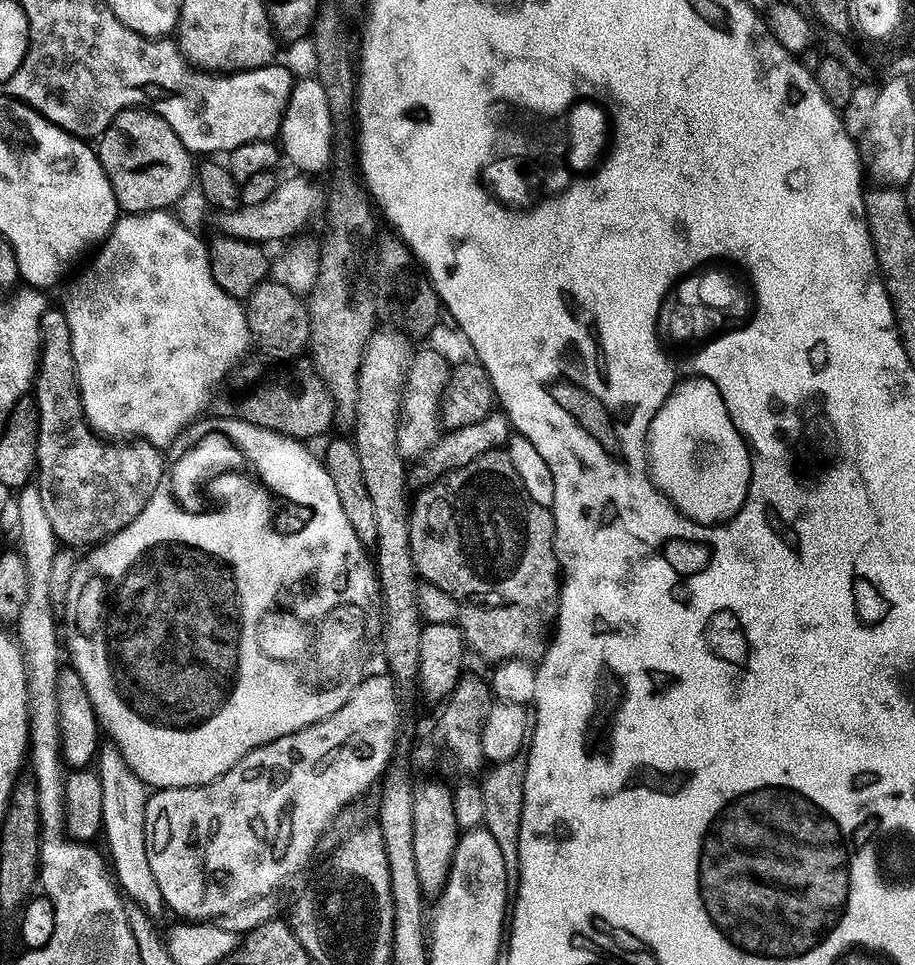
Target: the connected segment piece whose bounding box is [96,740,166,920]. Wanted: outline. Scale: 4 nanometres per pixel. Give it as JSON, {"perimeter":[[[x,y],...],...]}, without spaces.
{"perimeter":[[[110,740],[105,741],[97,751],[96,773],[102,786],[102,838],[105,838],[110,852],[108,860],[113,877],[127,899],[139,904],[146,916],[157,920],[165,912],[166,905],[150,871],[145,852],[147,787]]]}

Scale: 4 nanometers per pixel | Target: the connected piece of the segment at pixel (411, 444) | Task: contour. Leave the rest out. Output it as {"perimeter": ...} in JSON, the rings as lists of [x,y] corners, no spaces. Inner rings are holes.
{"perimeter":[[[424,348],[415,353],[408,363],[408,376],[404,379],[404,395],[400,397],[400,419],[396,421],[396,449],[405,461],[412,462],[423,457],[442,435],[441,400],[448,384],[450,363],[436,348]]]}

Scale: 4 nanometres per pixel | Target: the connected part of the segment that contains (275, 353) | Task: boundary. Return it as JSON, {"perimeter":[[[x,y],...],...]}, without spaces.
{"perimeter":[[[268,278],[257,285],[246,300],[248,335],[251,343],[261,348],[265,357],[295,360],[305,355],[310,334],[307,303],[297,293]]]}

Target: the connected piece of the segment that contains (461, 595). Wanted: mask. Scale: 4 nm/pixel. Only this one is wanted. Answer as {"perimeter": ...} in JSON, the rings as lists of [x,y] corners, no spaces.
{"perimeter":[[[495,448],[478,458],[474,462],[466,462],[466,466],[453,468],[445,472],[439,480],[421,487],[420,493],[415,493],[414,503],[408,514],[410,526],[410,550],[412,561],[416,567],[417,577],[425,584],[433,584],[450,598],[460,601],[460,633],[464,635],[465,645],[472,648],[484,660],[491,662],[503,662],[505,660],[523,660],[525,662],[539,662],[543,660],[544,653],[548,650],[550,633],[553,631],[557,615],[560,611],[560,586],[562,573],[560,571],[560,559],[556,557],[556,525],[551,511],[538,506],[526,494],[522,482],[518,478],[518,470],[514,470],[514,462],[510,462],[507,451]]]}

